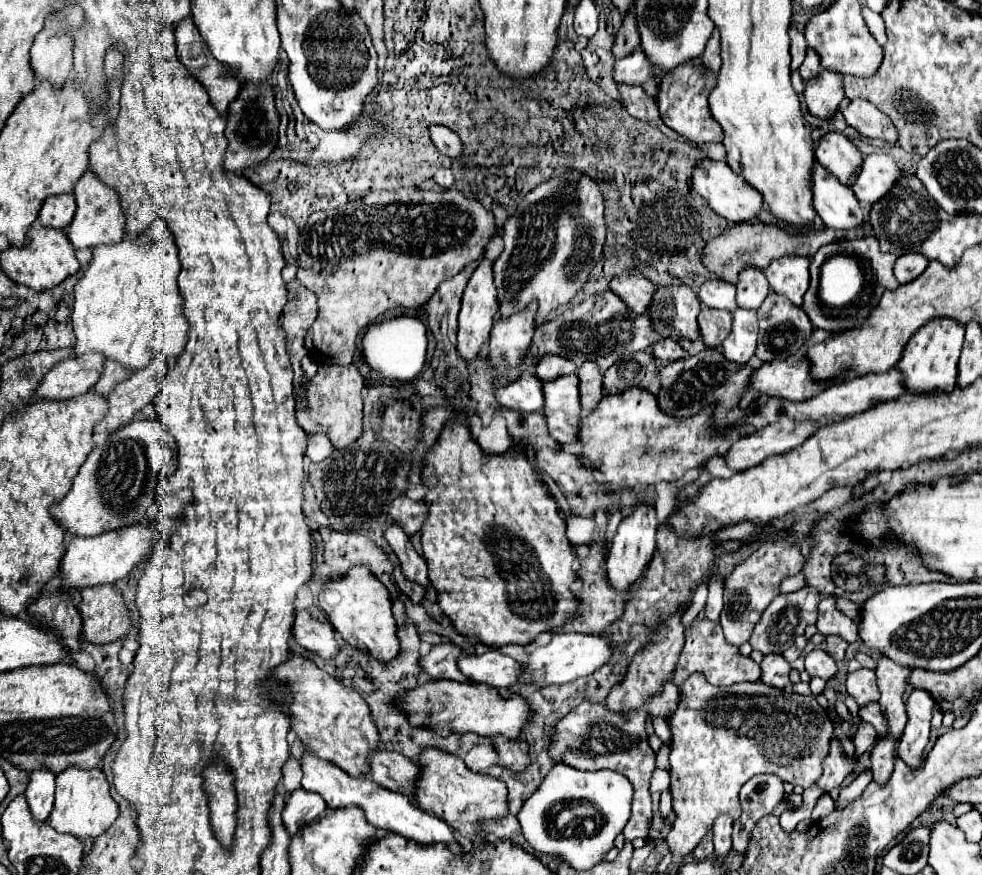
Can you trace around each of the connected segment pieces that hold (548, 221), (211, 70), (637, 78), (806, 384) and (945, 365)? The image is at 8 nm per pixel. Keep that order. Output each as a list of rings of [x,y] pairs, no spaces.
[[[571,170],[561,178],[547,180],[531,190],[515,210],[515,214],[507,220],[503,228],[505,250],[497,258],[493,272],[495,284],[499,290],[499,316],[507,318],[519,310],[523,310],[531,300],[539,302],[539,310],[535,316],[535,324],[543,324],[551,310],[567,304],[587,282],[593,266],[601,258],[601,250],[605,244],[605,220],[603,220],[603,196],[599,184],[591,180],[587,174]]]
[[[191,16],[183,18],[175,26],[175,42],[177,42],[177,58],[189,70],[189,74],[205,86],[215,110],[219,114],[227,114],[227,106],[237,98],[241,86],[239,86],[239,82],[235,82],[235,78],[231,78],[231,74],[227,74],[227,70],[223,70],[223,66],[219,66],[219,62],[215,62],[215,58],[211,58],[211,52],[207,50],[207,44],[203,42],[203,38],[201,38],[201,34],[199,34]]]
[[[635,50],[615,62],[615,70],[613,70],[615,84],[639,86],[639,84],[645,84],[653,76],[655,76],[655,68],[651,66],[651,62],[641,50]]]
[[[801,352],[793,354],[791,358],[785,360],[775,360],[775,362],[765,362],[761,364],[755,374],[751,374],[751,382],[747,392],[741,396],[739,400],[739,408],[747,410],[755,400],[759,400],[761,396],[777,396],[777,398],[785,398],[785,400],[793,400],[793,402],[803,402],[807,398],[811,398],[813,394],[819,394],[823,388],[829,388],[829,382],[815,382],[809,374],[809,362]]]
[[[935,318],[925,324],[903,350],[897,370],[903,374],[903,386],[911,394],[949,394],[955,388],[957,362],[963,346],[965,326],[953,318]]]

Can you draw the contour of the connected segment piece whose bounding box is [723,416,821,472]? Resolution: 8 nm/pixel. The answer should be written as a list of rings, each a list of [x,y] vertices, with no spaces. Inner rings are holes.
[[[783,416],[779,422],[739,438],[739,442],[735,442],[723,458],[731,470],[743,472],[751,466],[761,464],[767,456],[785,454],[791,448],[803,444],[819,426],[821,422],[793,422],[791,418]]]

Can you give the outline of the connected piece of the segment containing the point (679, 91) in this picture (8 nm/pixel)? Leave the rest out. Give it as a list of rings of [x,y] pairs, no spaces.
[[[701,58],[689,60],[687,64],[665,74],[659,96],[657,96],[661,120],[665,122],[665,126],[669,126],[679,136],[687,138],[689,142],[693,142],[697,146],[709,144],[709,142],[721,142],[723,130],[719,128],[719,124],[715,124],[715,120],[707,108],[707,96],[715,88],[715,82],[717,82],[717,76],[703,66]]]

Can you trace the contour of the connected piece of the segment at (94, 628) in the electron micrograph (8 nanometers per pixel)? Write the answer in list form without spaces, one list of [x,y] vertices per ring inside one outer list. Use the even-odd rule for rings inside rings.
[[[95,586],[81,592],[77,598],[77,610],[81,612],[81,638],[91,644],[107,644],[127,636],[131,620],[123,606],[121,592],[113,586]]]

